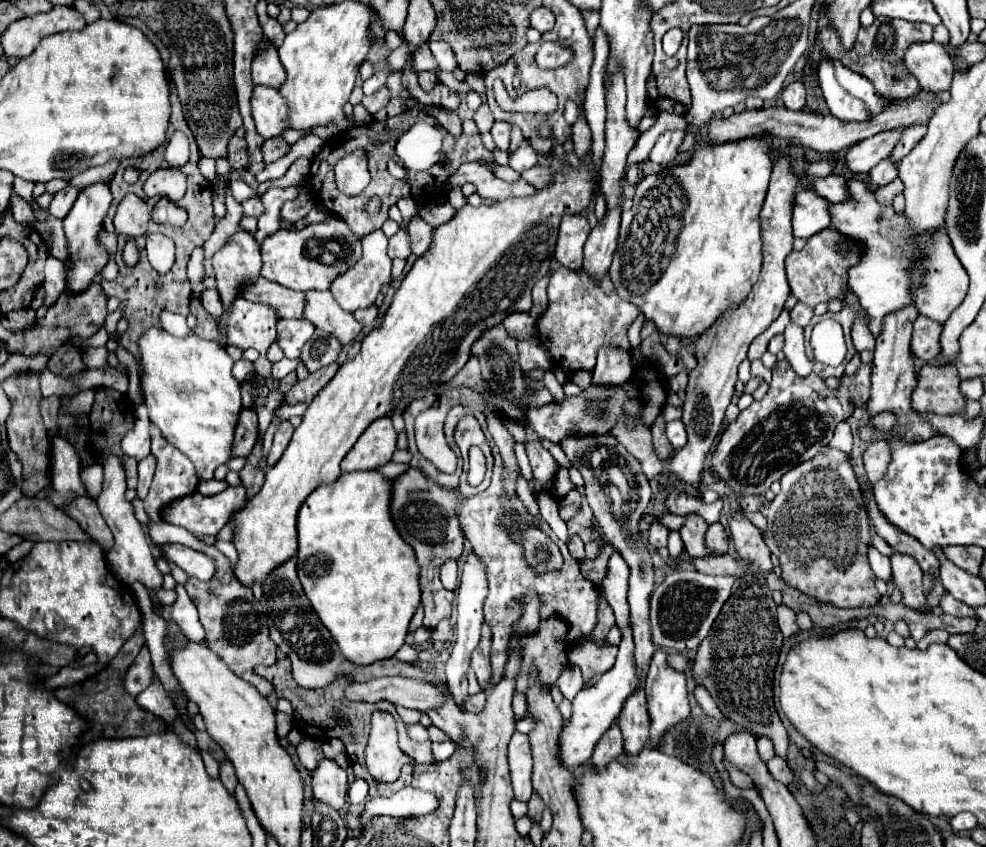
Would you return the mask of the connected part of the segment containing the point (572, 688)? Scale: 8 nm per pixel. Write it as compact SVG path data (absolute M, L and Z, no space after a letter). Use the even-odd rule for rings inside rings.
M570 663L564 669L564 673L558 677L558 687L566 699L572 701L576 697L576 693L582 689L582 671L578 669L578 665Z

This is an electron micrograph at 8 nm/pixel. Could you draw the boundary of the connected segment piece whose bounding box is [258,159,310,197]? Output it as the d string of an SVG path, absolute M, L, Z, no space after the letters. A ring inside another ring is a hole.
M296 159L282 179L268 181L268 183L258 185L258 197L264 195L266 189L270 189L270 187L290 187L290 185L298 185L308 173L310 173L310 159Z

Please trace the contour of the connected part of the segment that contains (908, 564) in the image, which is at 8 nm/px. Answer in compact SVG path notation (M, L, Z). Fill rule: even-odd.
M894 553L892 557L892 581L902 589L904 605L912 609L922 609L926 597L922 591L922 573L916 559L906 557L906 553Z

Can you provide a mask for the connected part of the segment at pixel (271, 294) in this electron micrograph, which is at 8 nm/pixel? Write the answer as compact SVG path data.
M258 277L256 281L252 281L252 285L244 285L244 289L240 289L240 293L248 301L270 305L276 311L276 315L280 315L280 317L286 317L286 319L302 317L304 293L296 293L296 291L276 285L264 277Z

